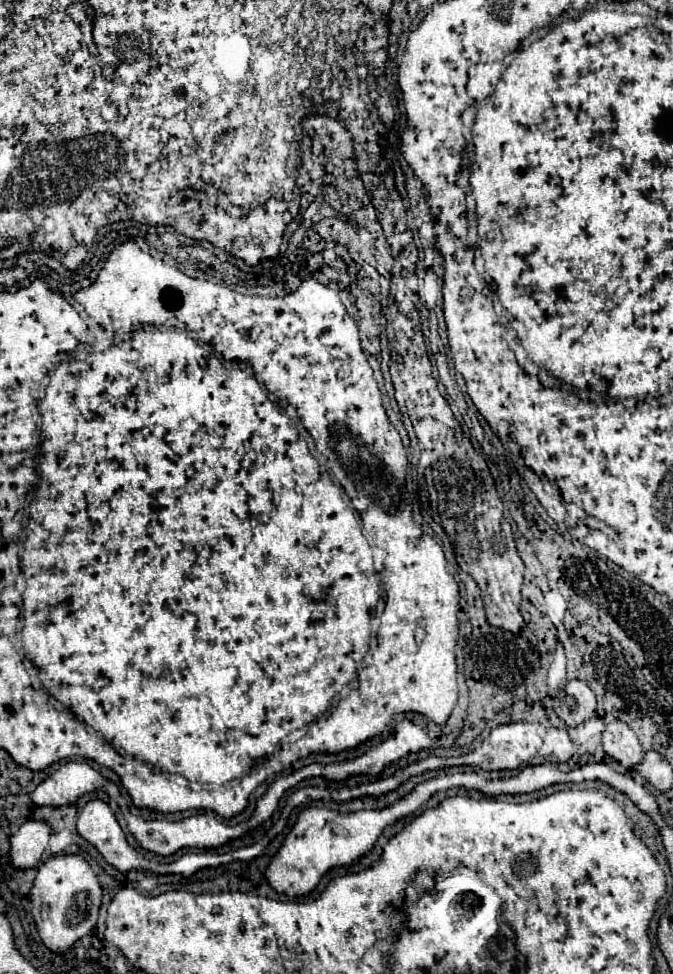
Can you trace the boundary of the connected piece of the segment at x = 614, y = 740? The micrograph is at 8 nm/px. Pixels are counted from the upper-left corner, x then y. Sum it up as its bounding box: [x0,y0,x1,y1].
[602,720,644,768]

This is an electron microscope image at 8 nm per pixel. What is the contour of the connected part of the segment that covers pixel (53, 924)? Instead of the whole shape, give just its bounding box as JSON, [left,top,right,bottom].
[32,854,102,954]

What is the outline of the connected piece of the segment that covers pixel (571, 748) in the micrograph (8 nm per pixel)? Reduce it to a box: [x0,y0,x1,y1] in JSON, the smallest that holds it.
[540,728,576,762]

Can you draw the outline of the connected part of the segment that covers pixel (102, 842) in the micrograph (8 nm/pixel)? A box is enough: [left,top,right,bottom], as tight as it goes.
[76,798,142,872]

